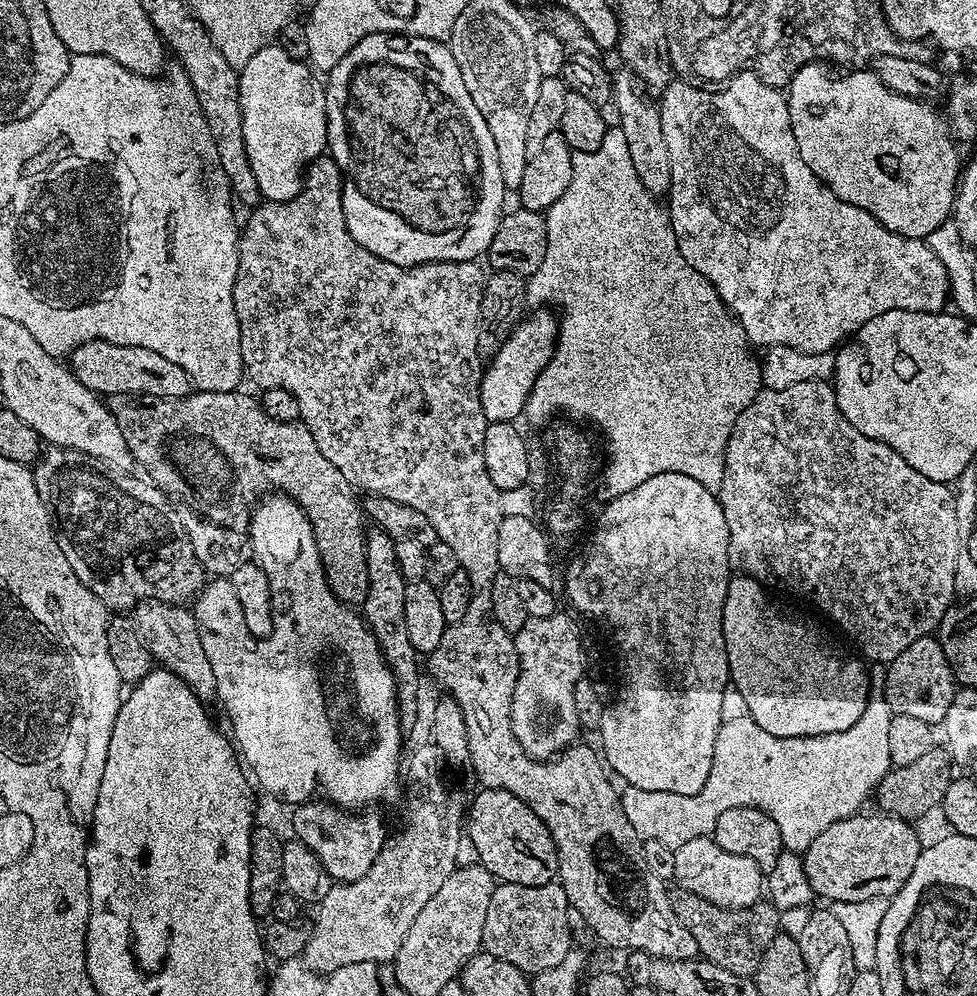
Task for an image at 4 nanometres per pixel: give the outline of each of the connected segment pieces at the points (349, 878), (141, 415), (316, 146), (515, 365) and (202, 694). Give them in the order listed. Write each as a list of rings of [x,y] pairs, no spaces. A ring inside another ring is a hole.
[[[305,802],[295,805],[293,812],[296,813],[292,816],[292,828],[296,831],[293,832],[295,839],[315,856],[329,881],[349,884],[362,878],[385,846],[386,831],[384,832],[383,822],[376,816],[349,814],[339,807],[316,803]]]
[[[196,390],[180,400],[113,396],[107,401],[107,406],[112,411],[114,422],[118,422],[118,430],[122,430],[122,438],[126,438],[133,461],[139,467],[140,464],[144,467],[145,474],[166,495],[173,496],[178,503],[197,512],[201,521],[223,529],[235,529],[240,524],[239,520],[249,515],[261,494],[271,490],[289,496],[303,510],[304,517],[312,527],[324,577],[333,595],[345,606],[359,605],[367,596],[366,517],[361,501],[345,476],[326,459],[322,450],[318,450],[310,430],[303,422],[274,422],[262,411],[257,397],[247,396],[244,390]]]
[[[279,46],[258,50],[254,58],[250,58],[250,62],[246,62],[243,68],[239,69],[244,146],[250,170],[265,201],[281,204],[297,196],[308,165],[325,155],[328,127],[324,110],[324,89],[321,81],[316,81],[312,75],[313,69],[305,61],[295,61]]]
[[[536,312],[529,320],[515,325],[508,333],[507,340],[496,349],[484,377],[478,380],[480,405],[484,408],[484,419],[488,422],[498,420],[515,421],[523,413],[530,390],[542,374],[542,370],[550,362],[556,349],[556,333],[558,320],[548,312]]]
[[[176,602],[137,603],[130,612],[132,629],[134,634],[138,634],[138,642],[146,646],[148,655],[159,667],[180,678],[201,702],[211,701],[216,694],[214,672],[202,650],[195,615],[180,607],[184,606]]]

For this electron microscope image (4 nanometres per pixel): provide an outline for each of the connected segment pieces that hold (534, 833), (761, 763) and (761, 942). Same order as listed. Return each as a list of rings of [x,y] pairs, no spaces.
[[[484,788],[472,800],[468,812],[466,808],[466,840],[476,851],[479,867],[485,868],[497,881],[524,887],[538,887],[557,879],[556,847],[552,836],[531,810],[512,794],[501,788]]]
[[[872,694],[868,697],[868,705],[862,710],[862,716],[850,730],[842,730],[838,734],[807,736],[806,738],[774,738],[761,731],[747,714],[739,714],[733,720],[725,719],[714,738],[714,754],[710,762],[710,774],[706,778],[706,786],[693,796],[675,796],[669,792],[650,792],[637,788],[625,787],[618,803],[624,814],[624,823],[640,836],[648,840],[657,840],[665,844],[668,850],[674,850],[694,838],[711,837],[714,826],[726,810],[735,808],[751,808],[756,800],[776,800],[776,804],[763,805],[762,811],[769,816],[778,828],[780,842],[785,852],[803,854],[826,830],[826,826],[834,826],[834,822],[855,816],[861,811],[864,799],[871,797],[882,782],[882,778],[892,768],[889,745],[886,743],[887,726],[890,713],[883,695]]]
[[[676,890],[673,893],[668,900],[669,905],[667,904],[671,919],[685,937],[688,935],[696,943],[697,950],[701,952],[699,955],[711,967],[719,969],[729,977],[751,977],[755,973],[766,946],[778,935],[780,912],[775,906],[767,902],[757,902],[751,904],[749,908],[730,910],[729,908],[715,908],[712,904],[700,900],[689,892]]]

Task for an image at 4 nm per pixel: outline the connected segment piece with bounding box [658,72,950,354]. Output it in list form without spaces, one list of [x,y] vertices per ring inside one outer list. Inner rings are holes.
[[[738,72],[719,90],[705,90],[688,82],[673,82],[668,85],[663,96],[659,97],[658,107],[662,136],[665,138],[670,160],[670,186],[666,193],[666,211],[674,230],[674,238],[678,242],[678,250],[682,258],[686,258],[688,265],[716,288],[725,309],[739,324],[740,331],[744,333],[744,339],[749,345],[764,344],[763,346],[768,348],[786,346],[809,354],[828,354],[841,342],[847,341],[870,318],[878,318],[878,314],[886,314],[890,310],[945,311],[947,304],[944,303],[948,300],[950,276],[944,265],[936,259],[931,247],[924,240],[911,240],[908,236],[899,236],[897,232],[886,230],[866,210],[836,199],[820,183],[820,179],[801,162],[800,156],[796,153],[796,143],[790,126],[788,101],[781,89],[772,88],[752,72]]]

